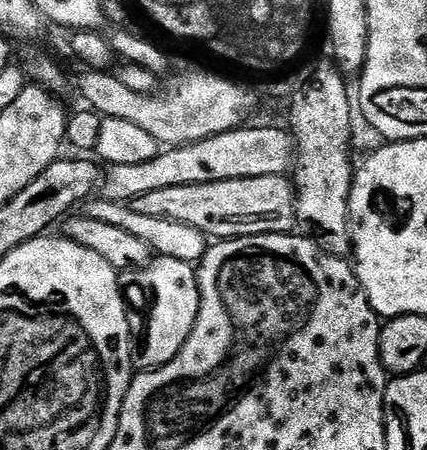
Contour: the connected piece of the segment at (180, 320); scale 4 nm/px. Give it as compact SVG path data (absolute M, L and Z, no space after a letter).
M154 256L148 265L125 271L120 281L126 297L133 365L144 371L168 364L188 340L200 312L197 269L184 260Z

